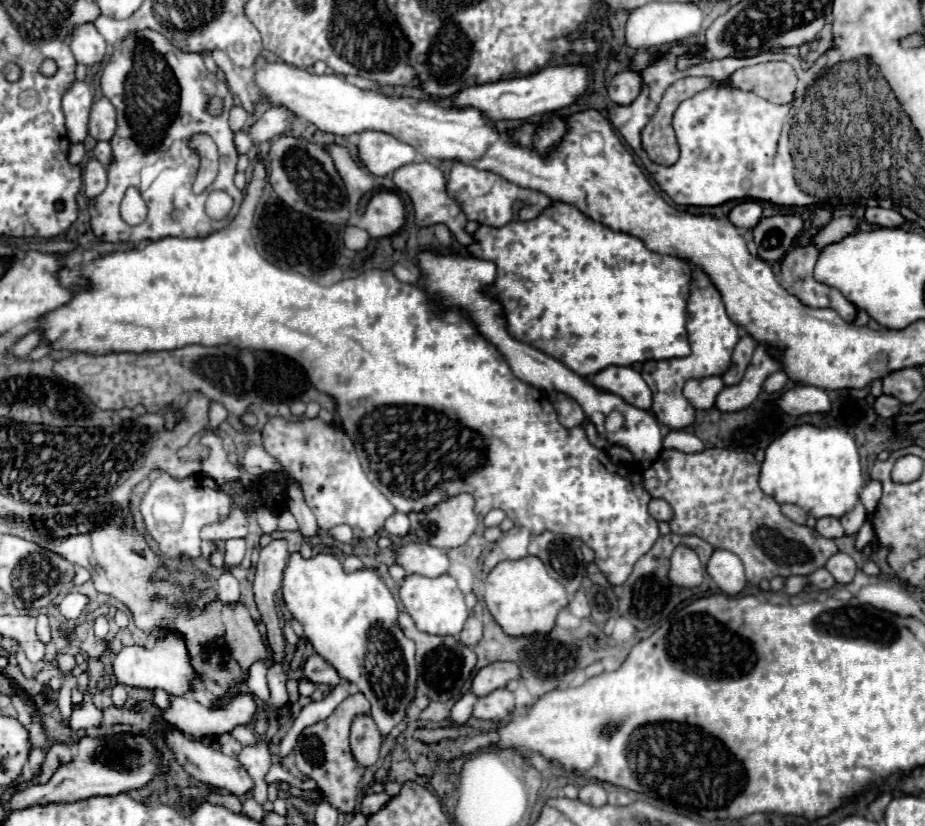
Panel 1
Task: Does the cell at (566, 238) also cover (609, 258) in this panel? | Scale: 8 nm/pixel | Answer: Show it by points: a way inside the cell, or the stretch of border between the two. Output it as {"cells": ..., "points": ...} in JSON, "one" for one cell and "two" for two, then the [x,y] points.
{"cells":"one","points":[[589,245]]}

